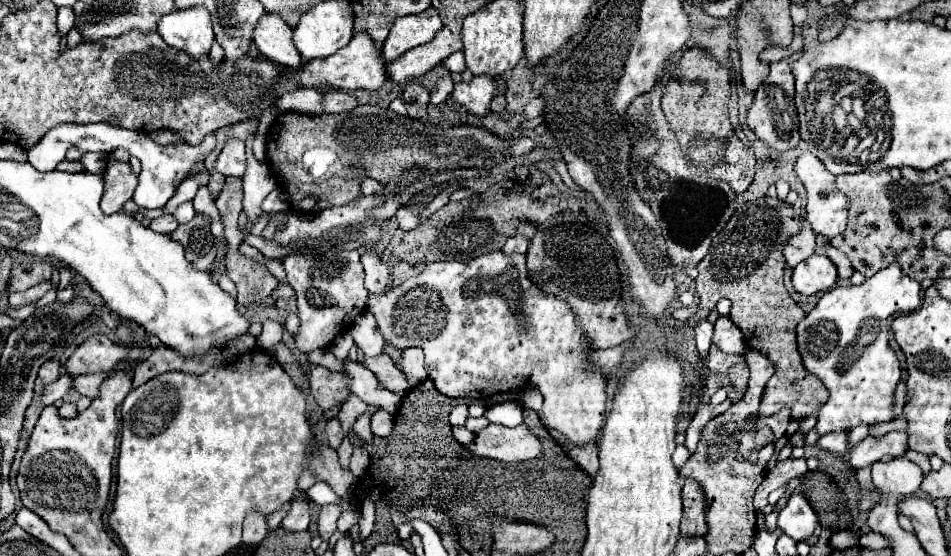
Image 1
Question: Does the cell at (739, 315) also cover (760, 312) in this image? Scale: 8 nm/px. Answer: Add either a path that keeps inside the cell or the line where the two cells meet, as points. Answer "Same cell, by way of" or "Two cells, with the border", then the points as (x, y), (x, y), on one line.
Same cell, by way of (749, 311)

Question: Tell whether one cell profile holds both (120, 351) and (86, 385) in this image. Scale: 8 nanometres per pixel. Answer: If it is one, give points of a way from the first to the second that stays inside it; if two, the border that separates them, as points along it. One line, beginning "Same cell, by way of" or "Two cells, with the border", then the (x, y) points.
Two cells, with the border (73, 377), (109, 371), (112, 372)

